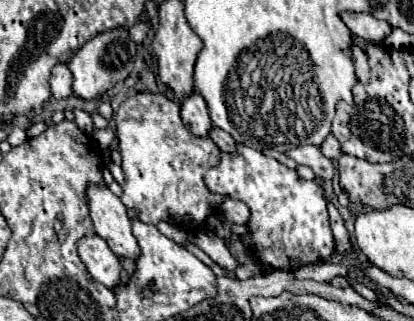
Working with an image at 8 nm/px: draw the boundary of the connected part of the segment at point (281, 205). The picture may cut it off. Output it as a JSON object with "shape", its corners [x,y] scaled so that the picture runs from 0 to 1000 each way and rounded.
{"shape":[[[585,445],[570,452],[570,470],[575,477],[536,477],[531,502],[498,533],[493,570],[512,601],[599,639],[599,726],[580,738],[599,788],[638,832],[676,844],[715,844],[734,826],[792,813],[812,776],[812,751],[797,713],[783,589],[768,564],[734,564],[715,526],[696,526]]]}

